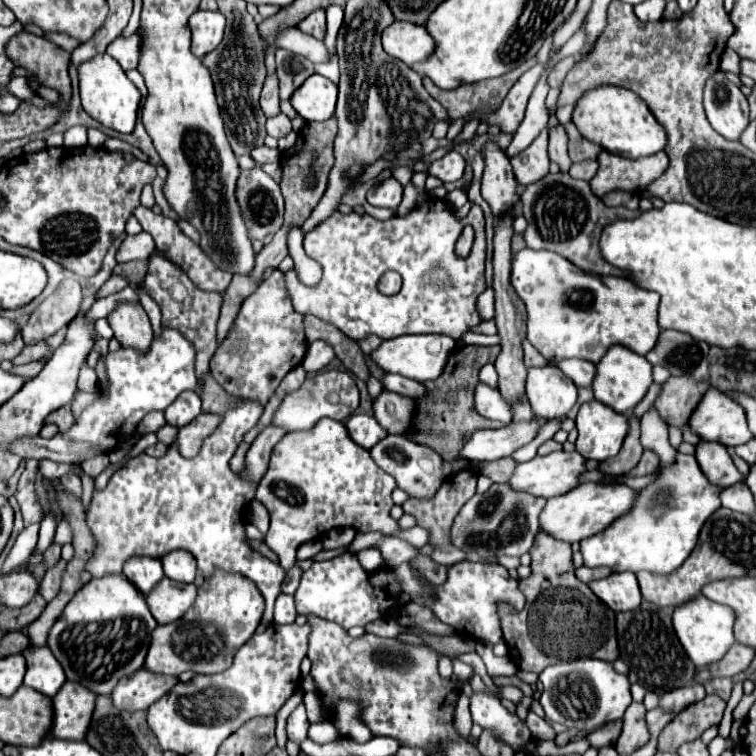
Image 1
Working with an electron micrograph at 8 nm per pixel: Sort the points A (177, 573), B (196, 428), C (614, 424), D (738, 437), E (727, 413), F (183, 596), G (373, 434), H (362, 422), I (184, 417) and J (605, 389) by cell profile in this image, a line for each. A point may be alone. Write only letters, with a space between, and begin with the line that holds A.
A
B
C
D E
F
G H
I
J

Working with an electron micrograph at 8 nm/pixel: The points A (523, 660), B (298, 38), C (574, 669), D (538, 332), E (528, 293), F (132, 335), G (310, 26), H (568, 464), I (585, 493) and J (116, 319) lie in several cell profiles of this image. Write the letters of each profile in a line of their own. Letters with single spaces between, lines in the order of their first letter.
A
B
C
D E
F J
G
H
I

